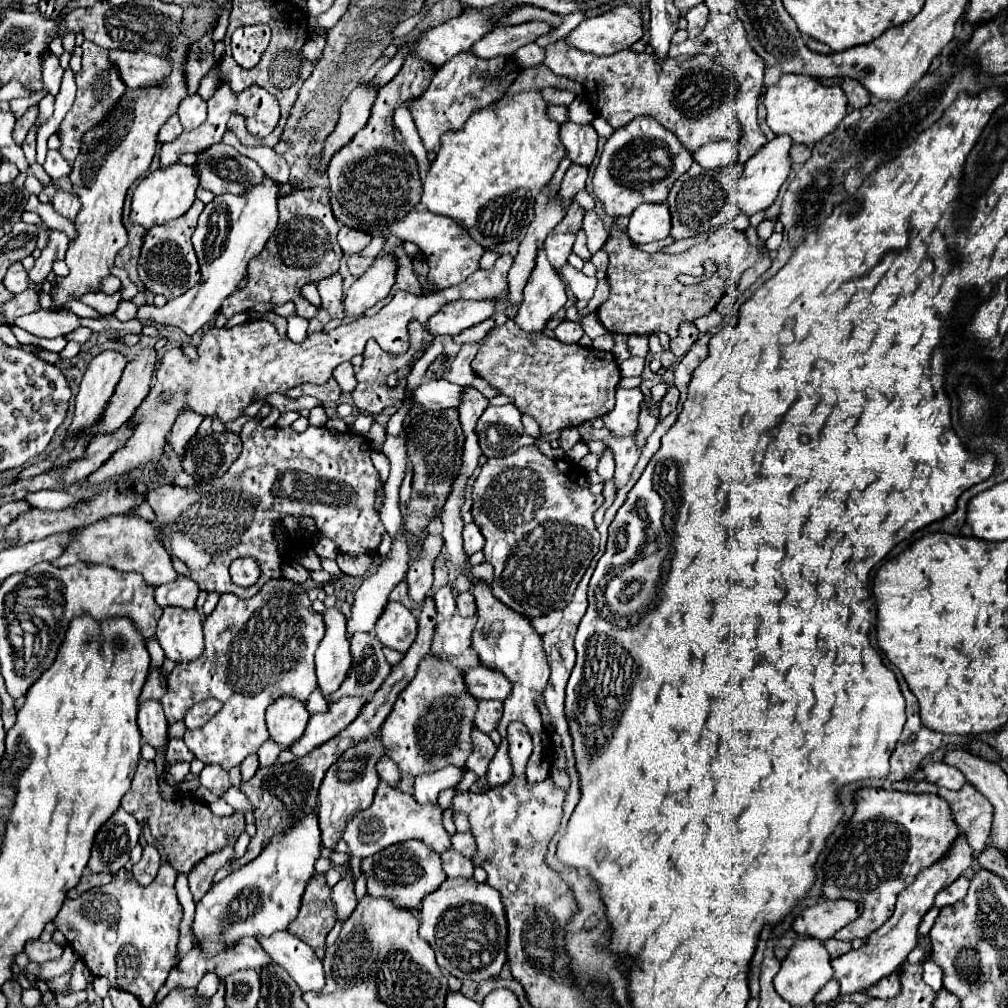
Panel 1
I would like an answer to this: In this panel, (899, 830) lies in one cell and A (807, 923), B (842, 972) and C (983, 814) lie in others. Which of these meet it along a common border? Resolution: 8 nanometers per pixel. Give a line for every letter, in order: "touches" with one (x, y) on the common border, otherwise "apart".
A: touches (850, 900)
B: touches (911, 884)
C: touches (949, 806)

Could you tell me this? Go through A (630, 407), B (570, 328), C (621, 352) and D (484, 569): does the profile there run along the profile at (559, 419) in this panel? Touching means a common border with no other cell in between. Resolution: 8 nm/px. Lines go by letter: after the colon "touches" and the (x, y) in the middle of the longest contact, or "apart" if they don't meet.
A: touches (614, 403)
B: touches (565, 343)
C: touches (614, 357)
D: apart

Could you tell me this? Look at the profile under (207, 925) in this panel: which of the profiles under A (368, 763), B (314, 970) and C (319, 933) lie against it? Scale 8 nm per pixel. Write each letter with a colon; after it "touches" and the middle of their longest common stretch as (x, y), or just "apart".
A: touches (319, 829)
B: touches (272, 933)
C: touches (300, 903)

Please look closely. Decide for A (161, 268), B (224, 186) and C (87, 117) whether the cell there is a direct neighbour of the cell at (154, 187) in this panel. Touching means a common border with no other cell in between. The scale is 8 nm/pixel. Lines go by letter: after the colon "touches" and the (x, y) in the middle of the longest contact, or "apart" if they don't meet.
A: touches (174, 218)
B: touches (197, 175)
C: apart

